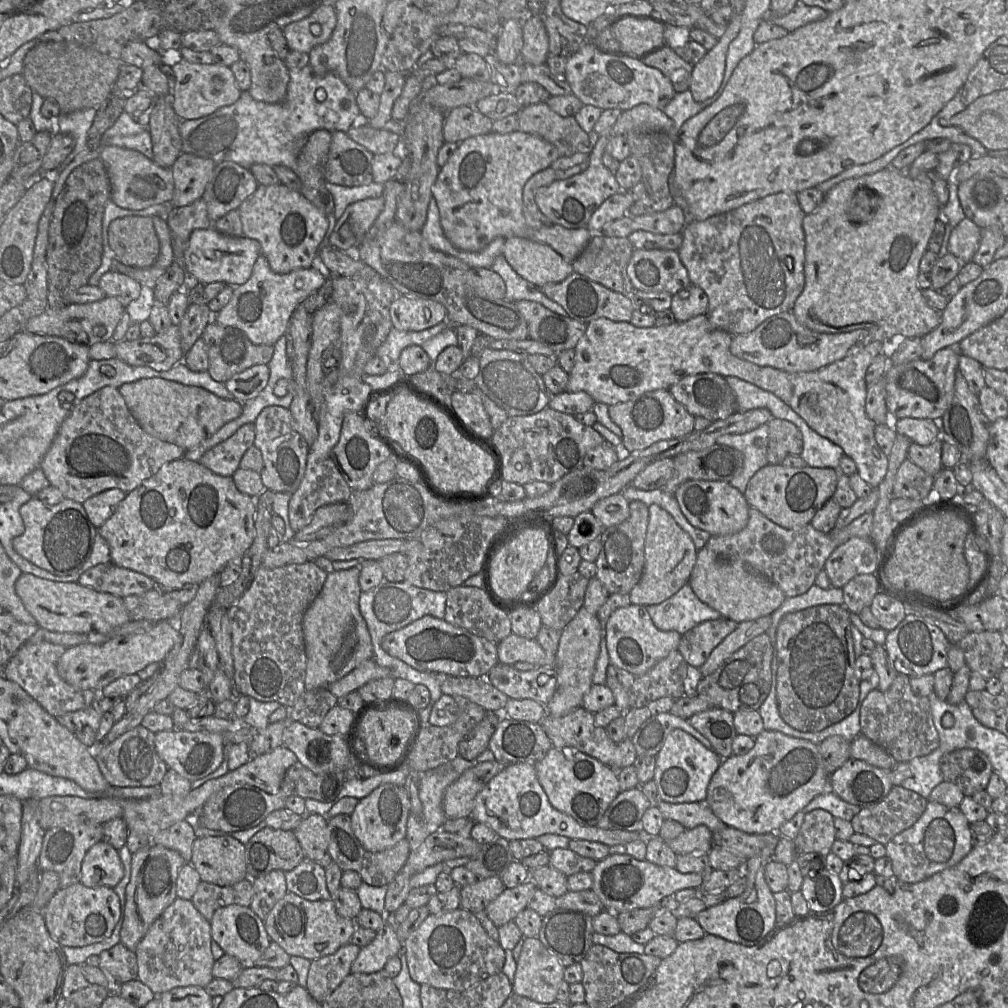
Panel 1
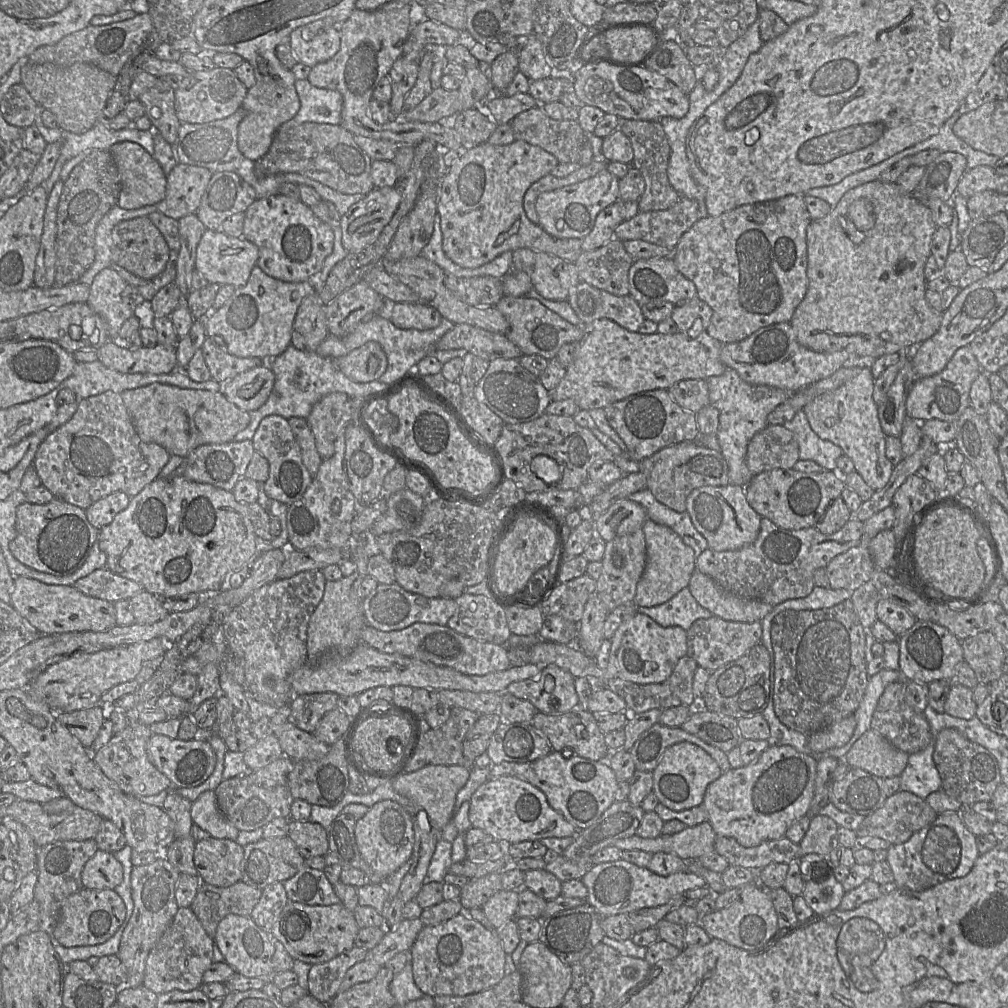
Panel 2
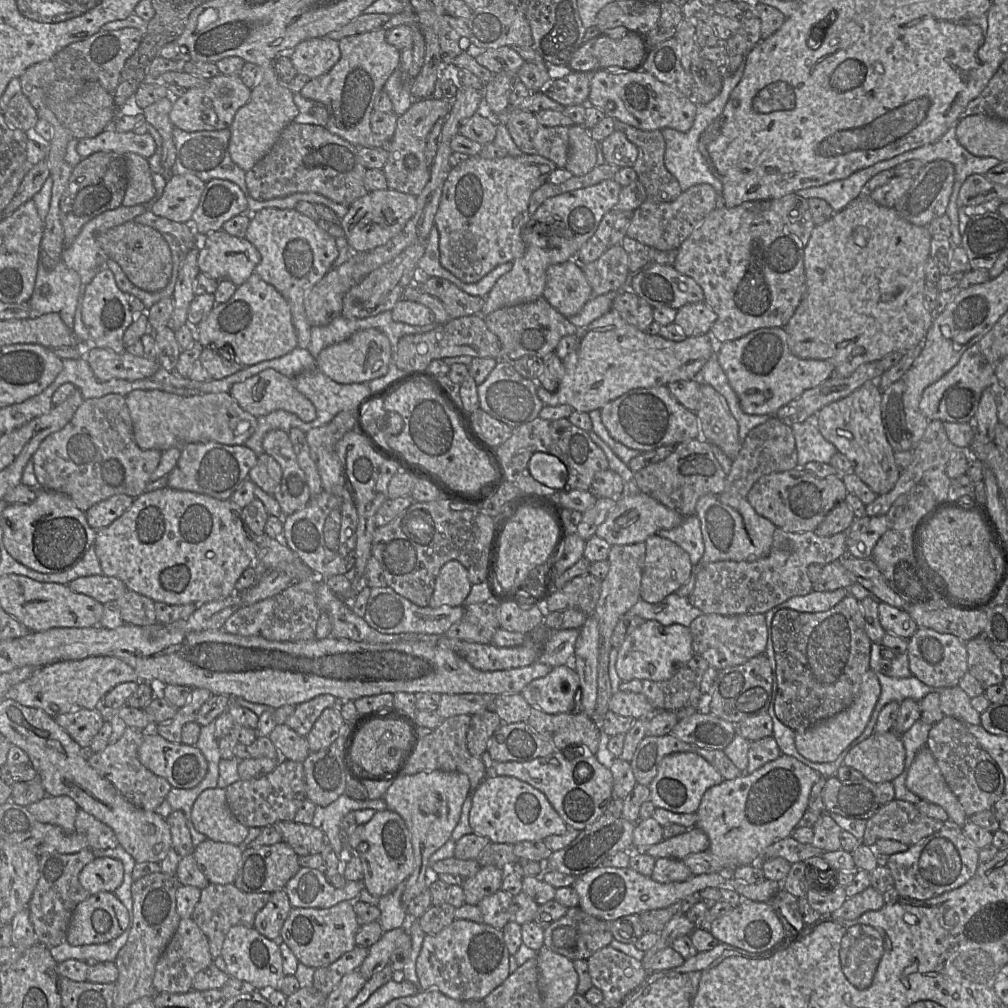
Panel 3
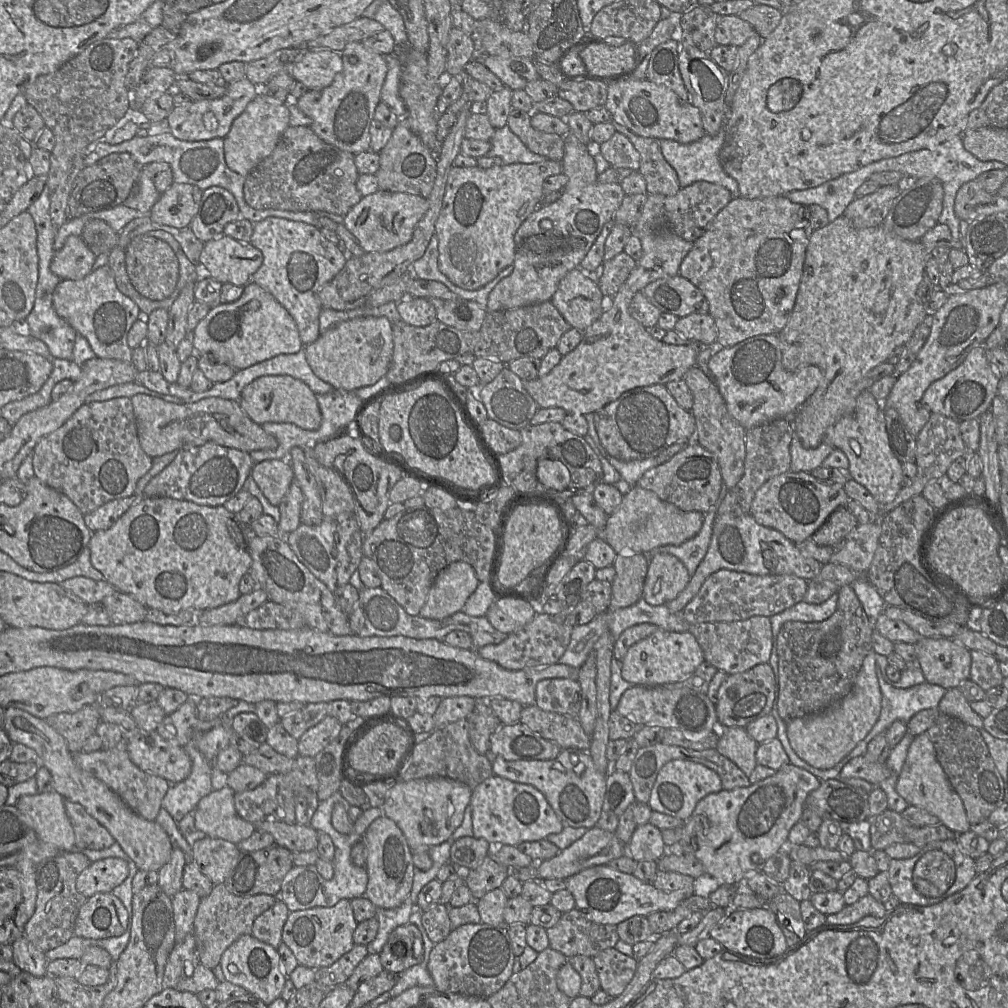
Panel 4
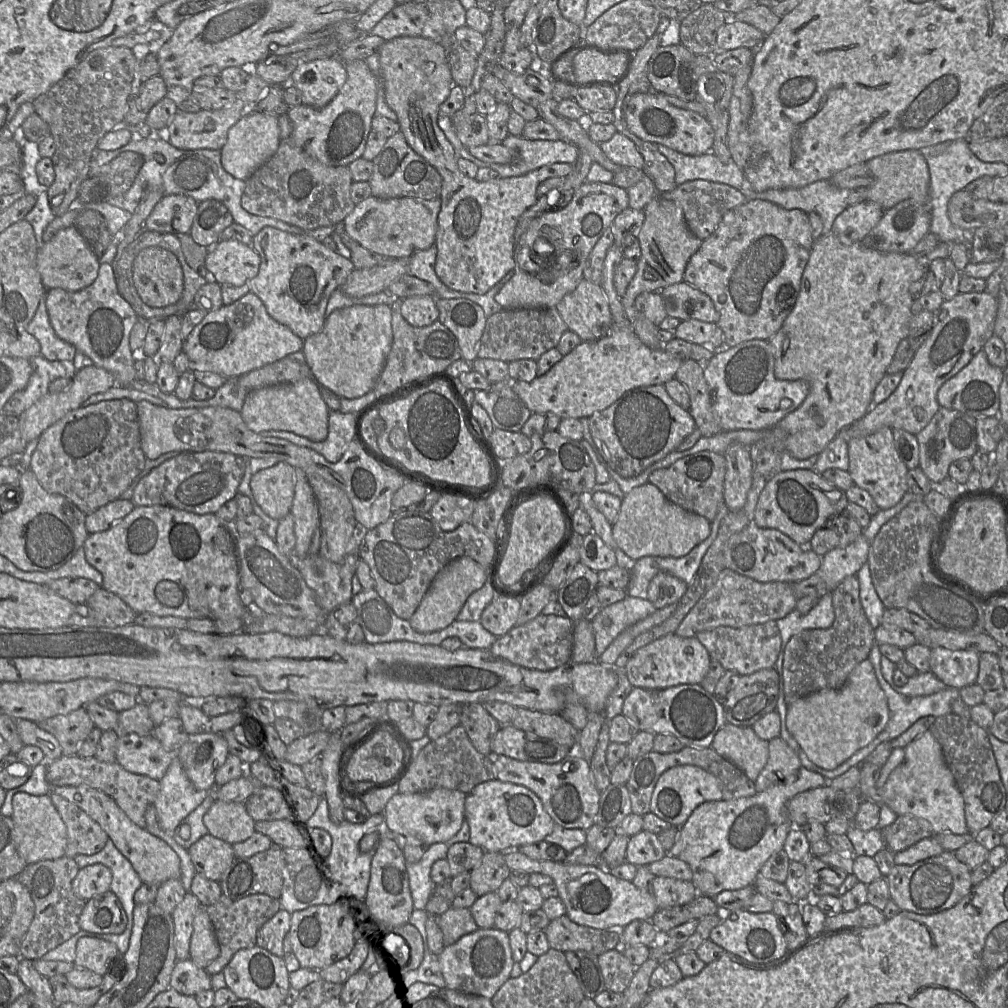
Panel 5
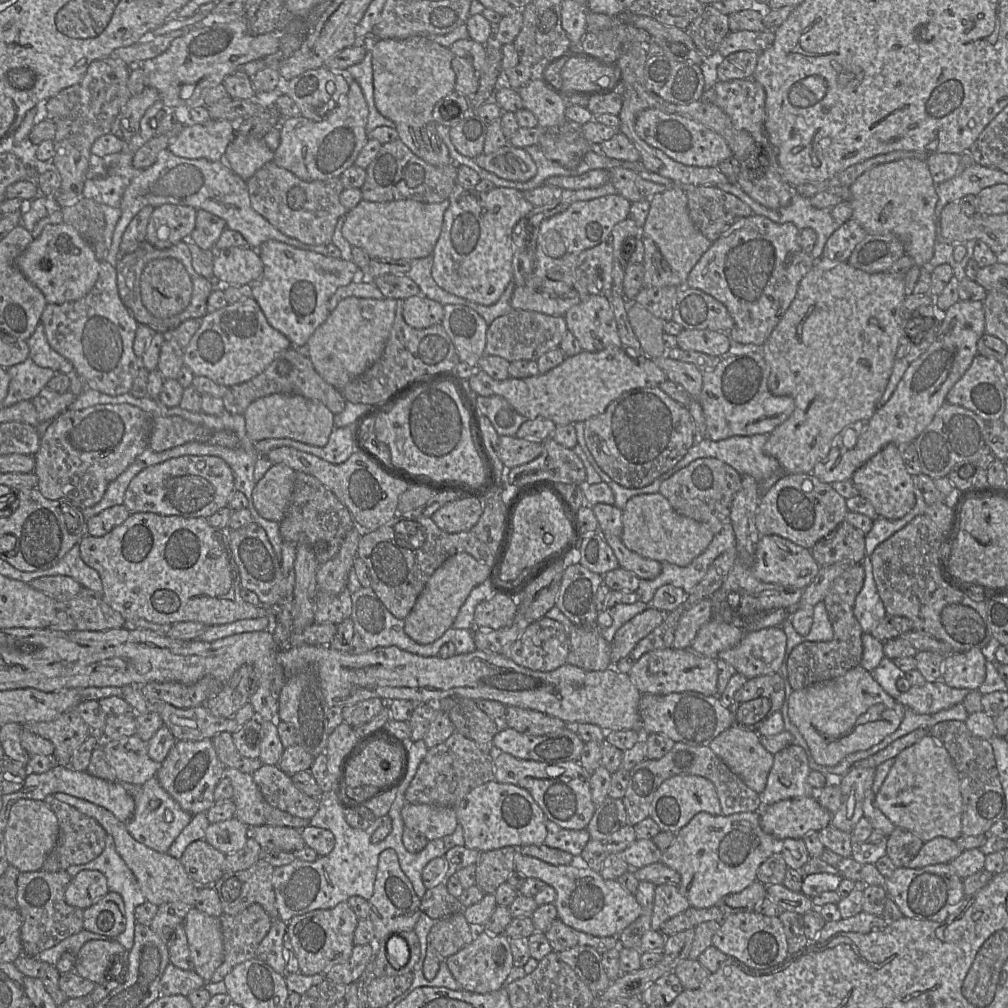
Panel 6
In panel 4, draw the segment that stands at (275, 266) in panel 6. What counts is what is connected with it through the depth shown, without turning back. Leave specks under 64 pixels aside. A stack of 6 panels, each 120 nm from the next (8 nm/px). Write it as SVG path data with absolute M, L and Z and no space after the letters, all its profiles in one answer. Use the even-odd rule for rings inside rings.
M273 216L253 224L250 243L263 255L263 263L251 280L270 292L293 317L303 346L314 342L320 336L319 291L344 267L348 254L328 241L317 227Z

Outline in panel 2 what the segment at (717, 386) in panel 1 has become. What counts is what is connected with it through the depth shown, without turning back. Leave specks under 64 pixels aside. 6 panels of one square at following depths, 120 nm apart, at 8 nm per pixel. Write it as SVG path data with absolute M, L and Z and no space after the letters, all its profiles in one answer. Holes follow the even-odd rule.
M705 379L681 380L671 386L668 392L681 408L692 413L697 413L710 402Z

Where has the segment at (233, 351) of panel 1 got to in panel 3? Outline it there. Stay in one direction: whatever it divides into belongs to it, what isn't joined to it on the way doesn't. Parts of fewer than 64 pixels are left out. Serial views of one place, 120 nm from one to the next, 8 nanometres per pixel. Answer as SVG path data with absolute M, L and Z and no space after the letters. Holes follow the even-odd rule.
M214 344L204 347L199 357L202 366L210 374L212 379L220 380L230 376L244 368L234 359L234 353L231 346L225 346L221 349L221 353Z

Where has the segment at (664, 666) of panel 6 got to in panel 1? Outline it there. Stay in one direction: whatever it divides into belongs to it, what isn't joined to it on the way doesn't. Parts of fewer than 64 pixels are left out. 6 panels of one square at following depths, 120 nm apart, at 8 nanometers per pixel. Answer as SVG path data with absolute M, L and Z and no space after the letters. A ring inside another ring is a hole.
M630 604L617 608L604 628L610 664L635 675L647 673L671 651L678 649L681 634L676 631L661 631L653 624L646 606Z

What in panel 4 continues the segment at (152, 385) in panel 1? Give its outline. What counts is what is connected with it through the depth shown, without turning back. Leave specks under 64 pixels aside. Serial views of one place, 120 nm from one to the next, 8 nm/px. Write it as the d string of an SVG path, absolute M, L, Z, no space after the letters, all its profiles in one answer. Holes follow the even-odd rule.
M136 394L130 399L139 443L151 458L179 450L185 445L200 446L207 442L248 453L255 450L274 450L278 447L276 438L250 419L237 400L207 397L192 403L176 404L147 394Z

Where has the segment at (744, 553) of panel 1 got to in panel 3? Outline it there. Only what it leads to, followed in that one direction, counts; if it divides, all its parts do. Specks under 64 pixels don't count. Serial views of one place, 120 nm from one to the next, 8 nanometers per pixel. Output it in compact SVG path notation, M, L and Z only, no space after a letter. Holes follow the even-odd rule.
M776 528L769 553L754 561L718 561L696 568L696 582L689 597L703 614L735 616L765 614L774 607L813 591L808 575L811 564L824 566L847 554L846 532L820 537L814 531L790 533Z

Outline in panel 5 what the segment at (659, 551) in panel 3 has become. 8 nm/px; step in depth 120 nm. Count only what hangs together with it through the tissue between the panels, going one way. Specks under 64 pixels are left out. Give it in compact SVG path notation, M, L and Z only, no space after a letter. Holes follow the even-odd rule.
M659 572L649 584L648 600L656 609L678 604L687 588L688 585L681 579L668 572Z

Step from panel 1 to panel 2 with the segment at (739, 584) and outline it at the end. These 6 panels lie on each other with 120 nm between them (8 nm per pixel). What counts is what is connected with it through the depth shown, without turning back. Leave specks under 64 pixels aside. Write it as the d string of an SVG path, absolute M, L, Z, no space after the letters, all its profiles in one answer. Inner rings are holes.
M697 569L693 571L688 587L700 606L726 621L760 622L773 609L770 604L743 599L726 592L713 579Z

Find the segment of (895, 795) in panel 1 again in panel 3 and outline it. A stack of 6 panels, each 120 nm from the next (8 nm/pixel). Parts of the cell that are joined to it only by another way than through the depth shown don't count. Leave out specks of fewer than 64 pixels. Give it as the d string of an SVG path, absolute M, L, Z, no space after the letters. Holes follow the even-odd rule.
M894 799L867 820L862 843L871 847L878 840L896 840L908 846L939 831L945 822L922 814L904 800Z

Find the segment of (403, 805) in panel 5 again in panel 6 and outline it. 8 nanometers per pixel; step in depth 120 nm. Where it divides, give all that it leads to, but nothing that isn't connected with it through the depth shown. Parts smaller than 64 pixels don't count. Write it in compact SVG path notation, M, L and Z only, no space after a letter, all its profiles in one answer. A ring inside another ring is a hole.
M406 803L401 817L406 828L422 833L429 841L452 834L458 825L454 807Z

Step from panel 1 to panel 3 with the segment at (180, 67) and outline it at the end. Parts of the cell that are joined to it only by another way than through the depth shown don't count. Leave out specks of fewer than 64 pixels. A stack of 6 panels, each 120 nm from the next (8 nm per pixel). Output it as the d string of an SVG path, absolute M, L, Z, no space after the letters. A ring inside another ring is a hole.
M219 74L201 87L189 88L174 100L170 112L170 120L174 127L186 132L215 131L227 129L231 126L237 111L244 106L251 97L248 88L238 75Z

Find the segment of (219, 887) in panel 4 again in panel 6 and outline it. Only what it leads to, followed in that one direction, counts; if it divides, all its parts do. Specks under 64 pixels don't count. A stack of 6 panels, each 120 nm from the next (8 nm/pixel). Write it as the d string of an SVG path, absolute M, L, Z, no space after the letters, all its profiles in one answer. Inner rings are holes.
M252 904L236 915L218 917L223 937L223 961L210 982L217 983L238 964L256 957L256 951L273 923L259 904Z

